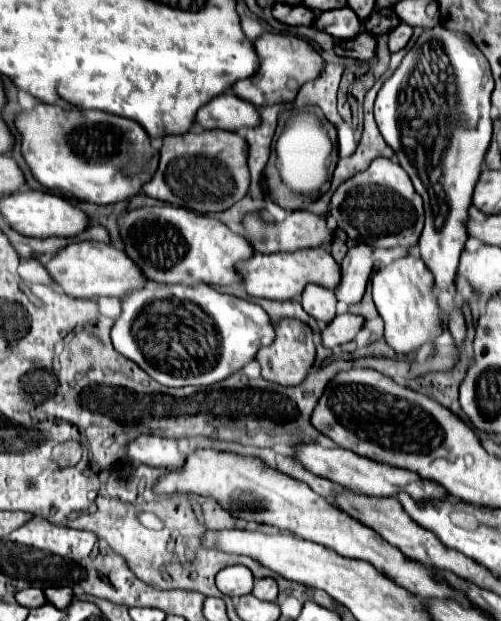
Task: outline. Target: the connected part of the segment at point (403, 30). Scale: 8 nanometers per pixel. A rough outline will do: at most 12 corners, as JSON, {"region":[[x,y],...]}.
{"region":[[404,22],[388,32],[390,52],[402,50],[412,36]]}

